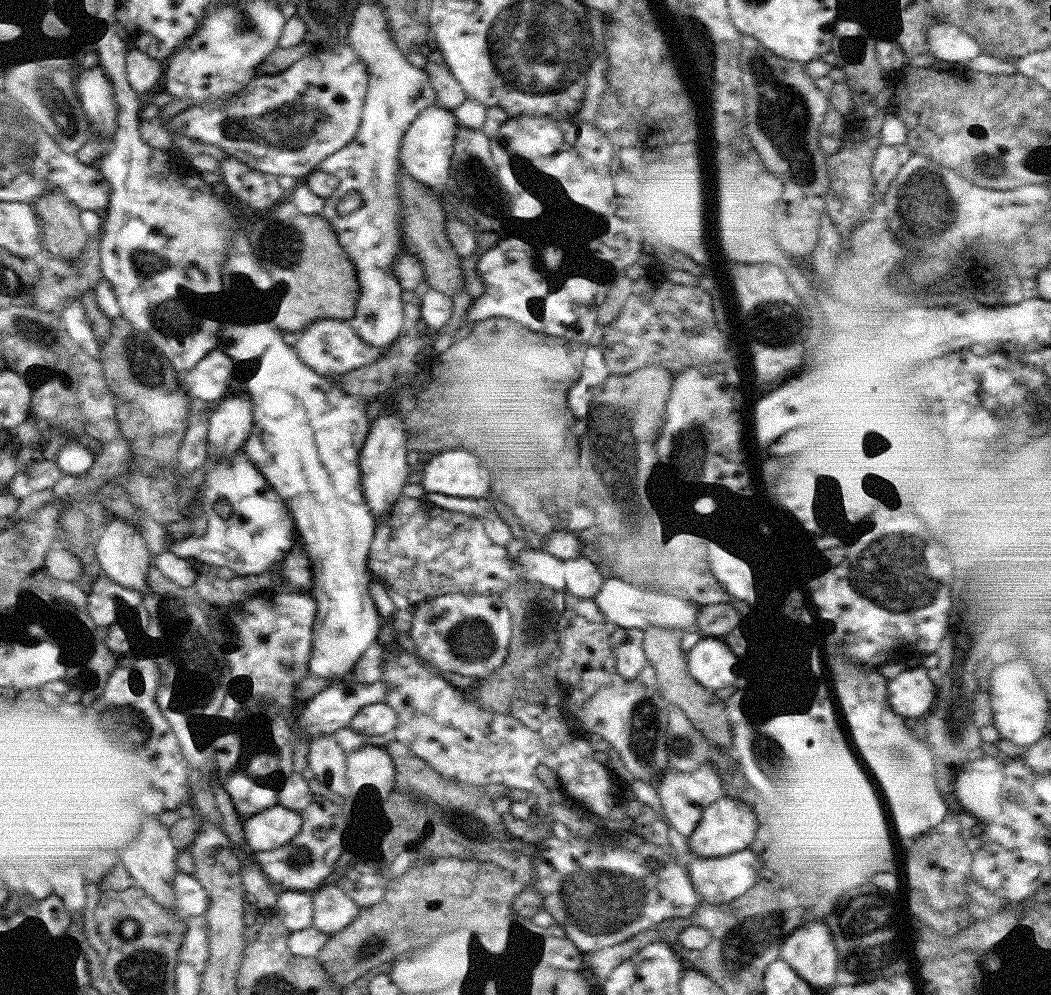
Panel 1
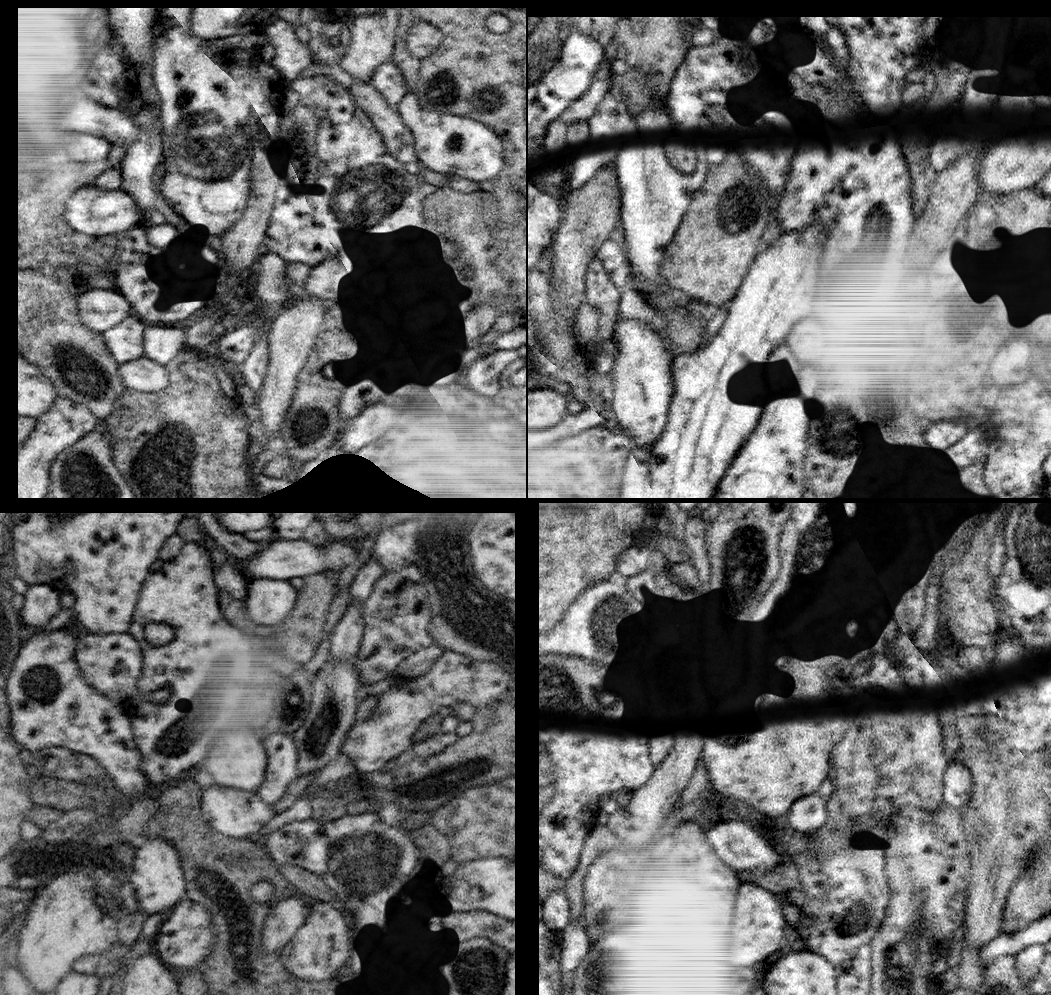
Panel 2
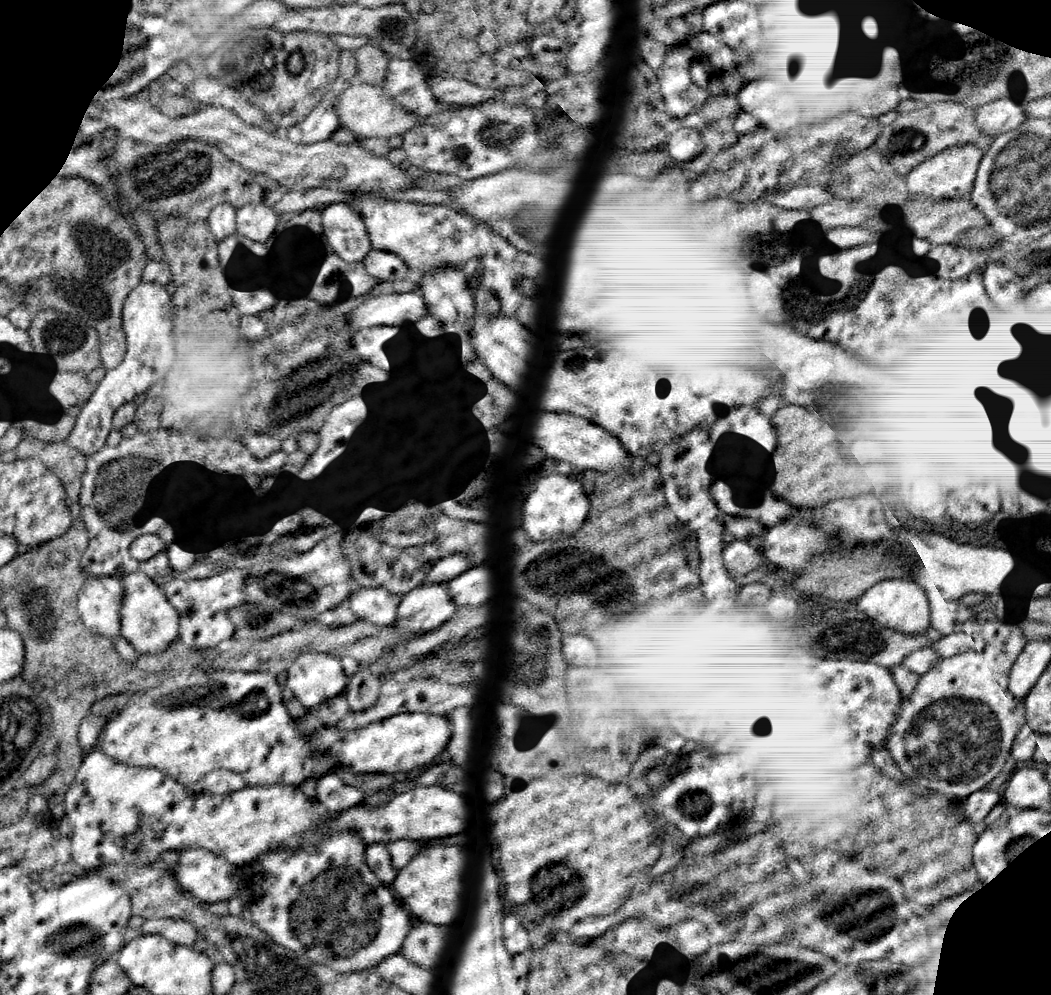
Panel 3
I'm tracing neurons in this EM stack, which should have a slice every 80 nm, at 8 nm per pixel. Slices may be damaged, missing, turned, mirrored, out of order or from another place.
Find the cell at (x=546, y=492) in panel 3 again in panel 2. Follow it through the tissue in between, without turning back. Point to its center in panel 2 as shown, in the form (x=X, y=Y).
(x=539, y=410)

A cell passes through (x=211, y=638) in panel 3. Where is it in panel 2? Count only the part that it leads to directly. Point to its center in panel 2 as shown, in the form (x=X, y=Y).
(x=281, y=759)

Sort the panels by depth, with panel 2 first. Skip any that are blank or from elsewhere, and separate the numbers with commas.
2, 1, 3

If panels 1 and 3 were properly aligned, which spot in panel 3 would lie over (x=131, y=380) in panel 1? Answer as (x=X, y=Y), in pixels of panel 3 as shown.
(x=751, y=224)

